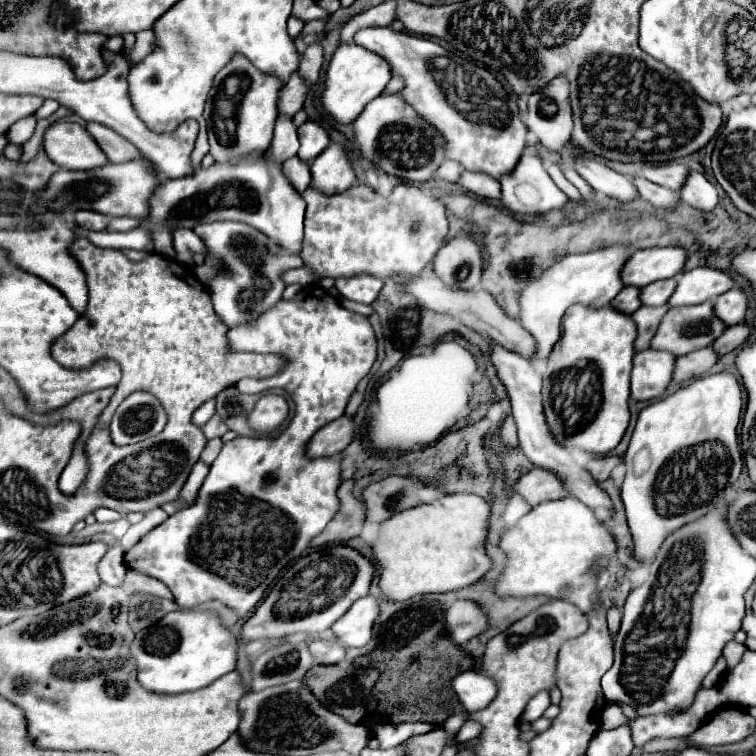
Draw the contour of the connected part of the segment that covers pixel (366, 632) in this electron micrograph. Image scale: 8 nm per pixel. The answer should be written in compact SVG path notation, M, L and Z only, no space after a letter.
M366 595L332 625L332 633L344 647L364 647L372 639L372 627L380 615L380 599Z

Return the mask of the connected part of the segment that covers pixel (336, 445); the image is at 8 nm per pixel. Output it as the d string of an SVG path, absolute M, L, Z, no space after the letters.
M340 417L326 427L322 427L308 443L308 457L330 457L342 453L354 439L354 421L352 417Z

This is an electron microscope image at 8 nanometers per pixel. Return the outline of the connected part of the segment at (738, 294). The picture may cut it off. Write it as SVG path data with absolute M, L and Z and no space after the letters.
M730 289L728 293L716 299L714 313L730 327L730 325L738 325L744 321L748 307L750 307L748 295L742 289Z

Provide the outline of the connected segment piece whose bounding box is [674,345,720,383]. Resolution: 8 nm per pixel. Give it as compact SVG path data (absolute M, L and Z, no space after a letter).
M712 345L698 349L698 351L692 351L692 353L684 355L682 359L676 359L674 383L682 383L682 381L688 381L692 377L704 375L718 359L720 359L720 355L714 351Z

